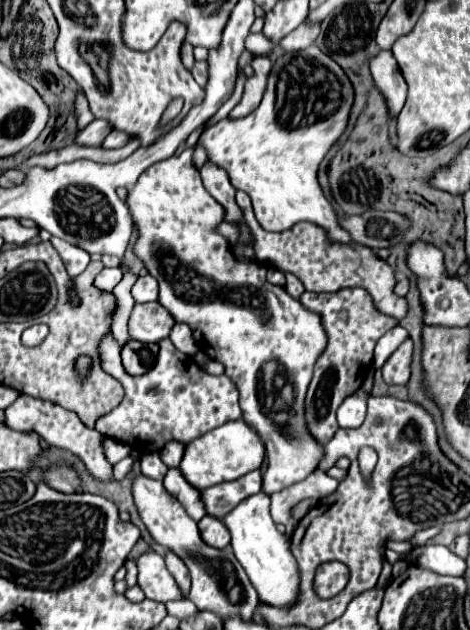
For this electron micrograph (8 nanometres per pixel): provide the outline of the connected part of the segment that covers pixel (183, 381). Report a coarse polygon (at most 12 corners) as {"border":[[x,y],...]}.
{"border":[[111,333],[101,367],[123,385],[97,421],[141,455],[241,417],[227,375],[209,375],[169,339],[143,377]]}

